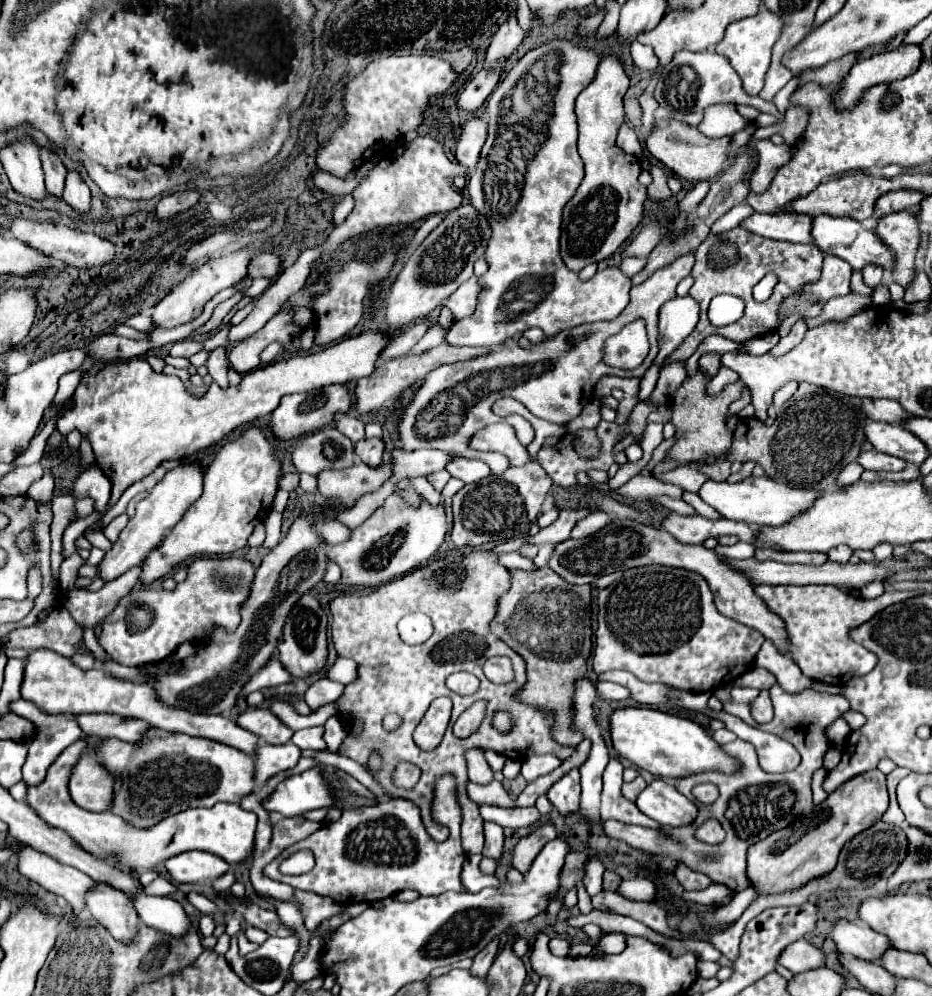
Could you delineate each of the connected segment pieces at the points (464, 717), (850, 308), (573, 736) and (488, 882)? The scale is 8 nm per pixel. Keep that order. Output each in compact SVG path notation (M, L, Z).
M481 700L474 703L470 709L466 709L458 717L458 721L454 723L454 735L456 737L470 737L478 729L480 721L485 717L486 705L486 701Z
M848 293L844 297L836 297L832 301L826 303L826 309L820 317L812 319L812 321L806 321L808 327L816 327L816 325L824 325L824 323L830 323L830 321L844 321L864 309L872 307L872 297L870 295L854 295L854 293Z
M550 567L534 569L534 571L514 571L512 573L512 589L500 599L498 613L492 621L492 633L496 633L502 641L506 641L516 653L520 653L526 661L528 681L524 689L518 693L520 701L528 701L544 711L552 711L556 715L554 737L564 745L578 745L584 735L572 723L574 717L574 689L576 681L586 673L586 661L592 651L592 585L572 585L556 575Z
M476 855L476 857L468 857L466 863L464 863L464 869L462 869L462 883L468 891L480 891L484 887L498 887L500 881L494 877L494 875L484 875L478 867L482 855Z

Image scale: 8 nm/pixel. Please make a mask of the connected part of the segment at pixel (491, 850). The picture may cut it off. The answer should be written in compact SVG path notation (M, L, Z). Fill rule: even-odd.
M486 823L484 835L486 835L486 845L484 845L482 855L492 857L494 861L500 861L502 853L504 853L504 829L496 823Z

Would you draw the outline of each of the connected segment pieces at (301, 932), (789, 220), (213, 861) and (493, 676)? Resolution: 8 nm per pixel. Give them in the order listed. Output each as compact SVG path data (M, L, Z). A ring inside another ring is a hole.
M256 893L256 895L258 895L260 899L272 903L274 909L276 909L276 913L278 913L278 917L280 917L280 921L284 921L284 923L294 931L294 937L300 939L300 951L296 953L296 957L294 957L294 961L292 961L291 968L287 974L287 980L290 980L292 967L296 965L296 963L306 955L306 951L310 949L310 931L304 927L304 919L302 919L302 913L300 913L300 909L298 909L296 903L292 903L292 901L278 901L278 899L268 897L268 895L262 895L262 893Z
M780 213L780 215L750 215L742 227L768 239L790 243L812 243L812 215L806 213Z
M204 851L180 853L180 857L172 857L164 865L176 883L200 883L208 879L214 881L230 871L230 863Z
M492 657L484 663L484 674L495 684L505 684L514 678L512 663L508 657Z

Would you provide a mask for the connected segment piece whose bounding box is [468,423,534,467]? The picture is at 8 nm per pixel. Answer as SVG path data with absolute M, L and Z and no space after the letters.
M492 423L486 425L484 429L476 431L470 437L470 449L476 451L498 451L504 453L510 459L512 467L522 467L534 457L526 451L526 447L520 445L518 437L514 435L514 429L508 423Z

